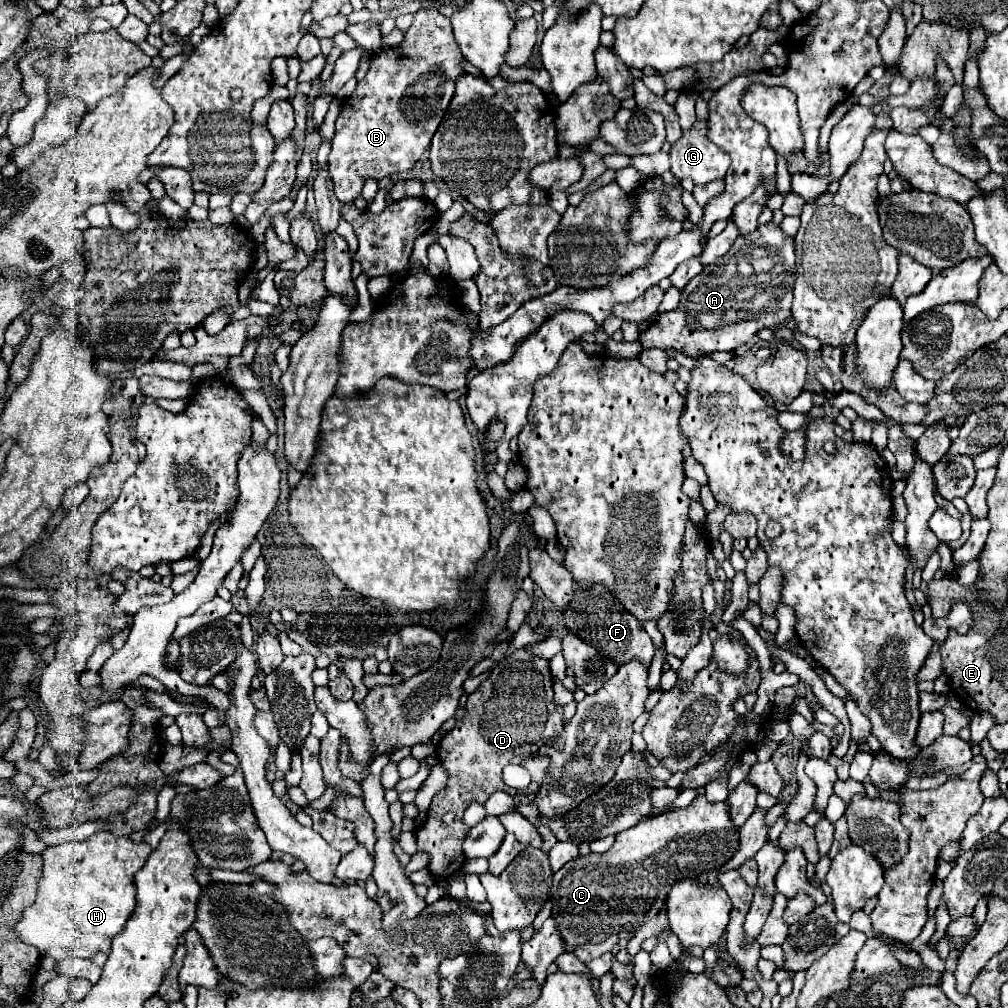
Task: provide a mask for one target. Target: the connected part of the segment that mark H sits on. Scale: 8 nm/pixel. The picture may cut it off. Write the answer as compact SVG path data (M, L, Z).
M97 832L83 842L49 846L43 852L45 864L37 898L23 912L15 928L17 934L57 962L69 956L91 958L95 952L109 954L113 936L123 930L137 908L133 876L151 852L149 844L135 844L131 838L119 838L111 832Z

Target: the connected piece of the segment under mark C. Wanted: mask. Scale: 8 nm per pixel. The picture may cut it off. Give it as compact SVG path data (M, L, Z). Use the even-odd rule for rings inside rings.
M705 794L685 808L673 808L649 816L615 836L611 850L587 854L567 862L553 874L553 912L567 952L581 944L597 944L607 936L633 932L651 920L679 878L705 876L719 870L739 850L739 828L735 828L729 802L709 802Z

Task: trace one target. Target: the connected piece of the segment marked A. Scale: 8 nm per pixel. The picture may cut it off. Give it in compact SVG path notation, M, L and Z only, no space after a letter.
M767 222L757 226L751 236L739 236L731 252L723 256L719 262L709 264L699 276L695 276L683 290L679 308L673 312L661 314L653 326L641 332L639 342L643 348L677 348L687 356L695 356L697 352L723 352L735 350L747 344L759 330L785 326L791 318L791 300L793 300L793 284L795 284L795 240L787 236L775 222Z

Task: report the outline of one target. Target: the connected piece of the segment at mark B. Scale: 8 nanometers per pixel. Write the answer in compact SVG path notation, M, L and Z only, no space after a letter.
M419 10L411 28L405 32L405 40L395 48L381 48L371 58L371 68L363 80L359 80L357 90L343 100L341 114L335 122L333 148L329 154L329 172L335 184L335 196L341 204L353 204L361 194L367 178L383 178L395 172L411 170L423 152L429 148L431 138L453 98L455 78L463 74L461 52L453 38L453 28L449 18L437 10Z

